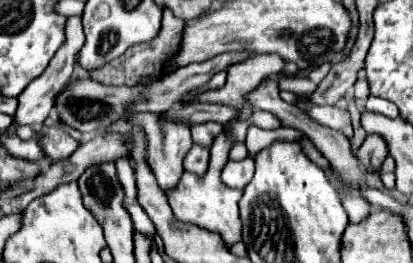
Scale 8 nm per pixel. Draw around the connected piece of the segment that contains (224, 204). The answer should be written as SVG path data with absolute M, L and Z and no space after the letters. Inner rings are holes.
M254 111L246 121L234 121L234 125L228 125L228 129L222 131L216 137L216 141L212 143L212 147L210 147L210 165L208 165L208 171L206 171L204 179L198 179L196 175L184 171L178 187L168 193L168 201L170 201L170 207L172 207L176 219L180 219L184 223L200 225L208 231L220 233L228 245L234 245L242 239L242 223L240 223L240 215L238 215L238 201L242 197L242 191L226 187L220 181L220 169L226 165L232 145L244 141L246 131L248 131L250 125L256 125L260 129L280 129L282 127L280 119L272 113L268 113L268 111Z

